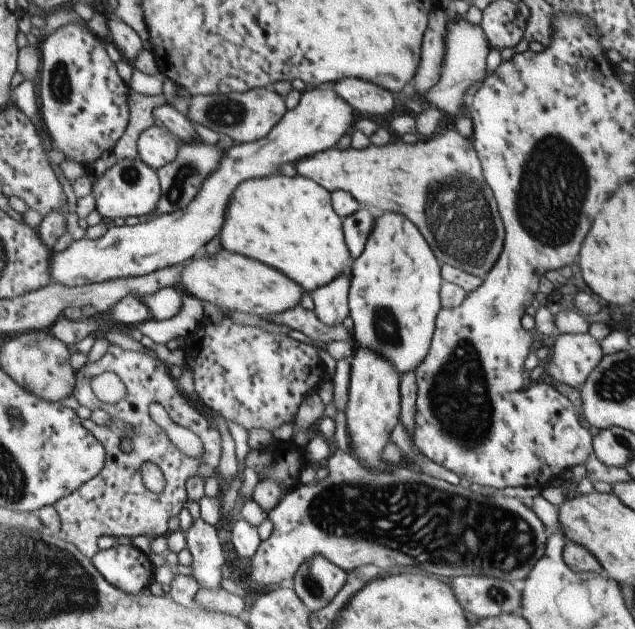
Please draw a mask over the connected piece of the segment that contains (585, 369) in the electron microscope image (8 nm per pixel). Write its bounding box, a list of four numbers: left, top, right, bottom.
[540,332,603,387]

